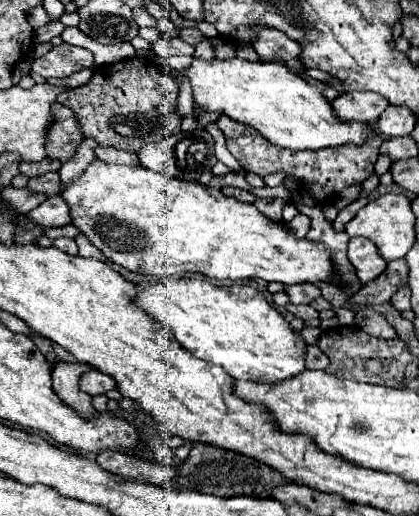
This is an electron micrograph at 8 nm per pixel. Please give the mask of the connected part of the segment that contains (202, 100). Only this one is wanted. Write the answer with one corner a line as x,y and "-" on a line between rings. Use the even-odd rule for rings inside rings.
192,57
190,67
184,71
192,85
194,103
210,113
224,113
238,123
246,123
260,131
270,143
286,149
322,149
346,143
364,143
368,139
368,125
358,121
340,121
324,95
308,85
302,77
294,75
288,67
278,63
252,63
240,57
210,59

